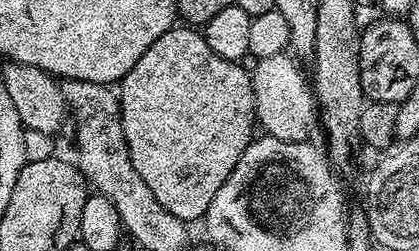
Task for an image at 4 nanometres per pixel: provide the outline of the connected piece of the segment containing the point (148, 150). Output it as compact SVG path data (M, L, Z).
M186 25L171 27L148 48L144 53L144 57L140 57L140 61L136 61L136 65L132 65L130 72L120 80L122 124L124 125L124 137L128 145L128 153L132 157L132 165L136 165L136 173L140 173L144 185L148 185L148 189L152 189L156 201L160 201L160 205L164 205L164 209L168 209L168 213L172 213L172 217L180 217L183 221L191 221L190 219L201 220L205 216L208 205L212 205L212 197L216 197L220 185L224 185L224 181L228 181L228 177L232 173L232 169L236 169L244 149L256 135L256 132L254 132L254 127L256 131L254 80L251 72L247 68L245 71L241 62L225 59L217 55L214 52L211 40L209 38L206 40L204 36L197 35L194 31L197 30Z

